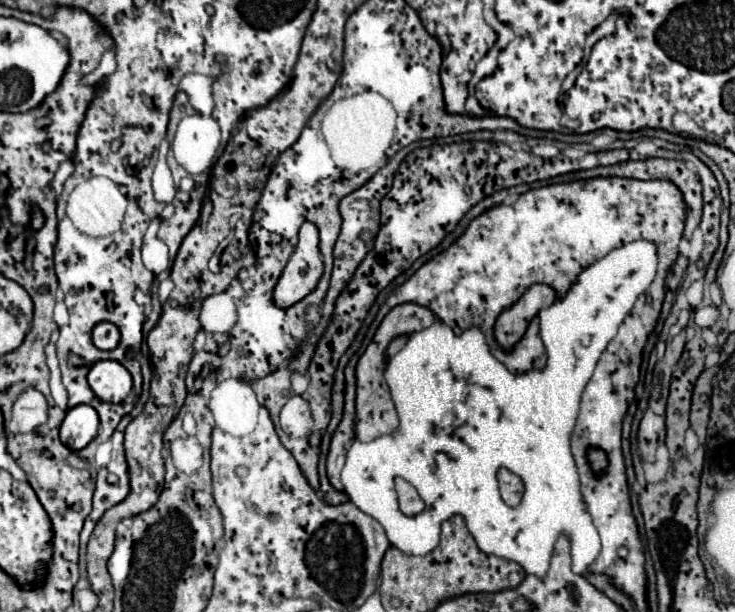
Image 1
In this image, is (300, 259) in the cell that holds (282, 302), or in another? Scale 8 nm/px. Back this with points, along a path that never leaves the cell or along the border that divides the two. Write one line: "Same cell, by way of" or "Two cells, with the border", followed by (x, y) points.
Same cell, by way of (294, 281)

